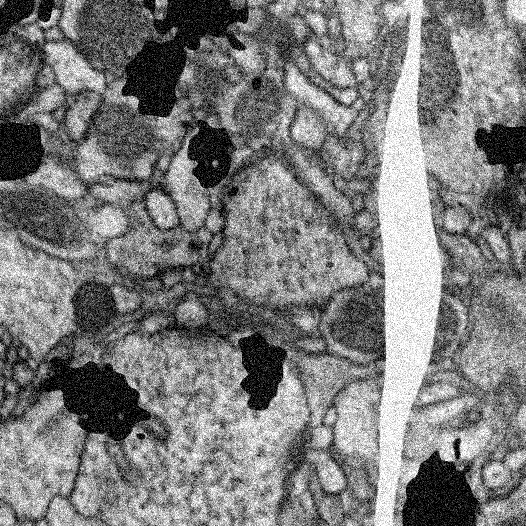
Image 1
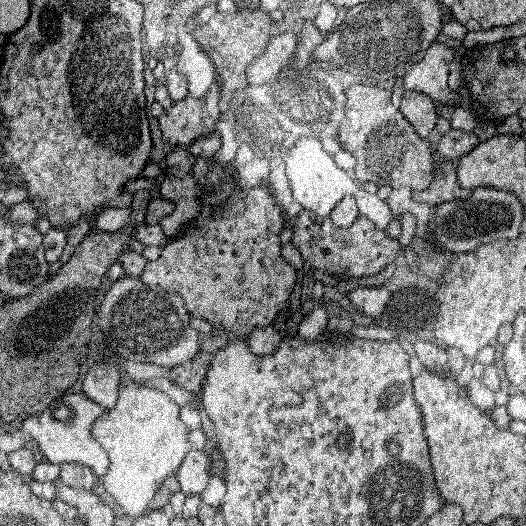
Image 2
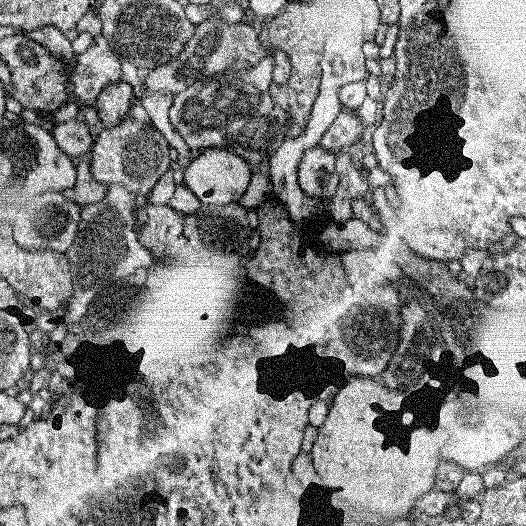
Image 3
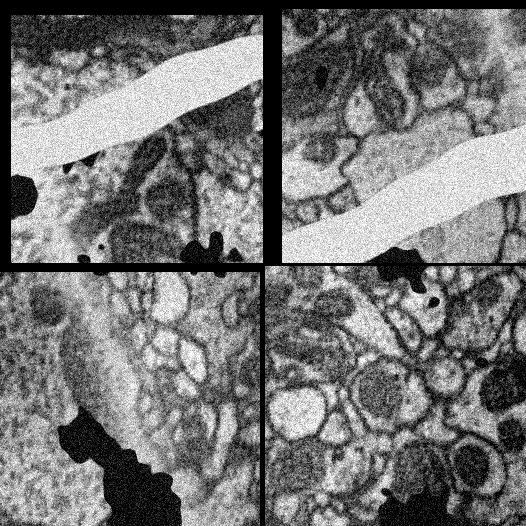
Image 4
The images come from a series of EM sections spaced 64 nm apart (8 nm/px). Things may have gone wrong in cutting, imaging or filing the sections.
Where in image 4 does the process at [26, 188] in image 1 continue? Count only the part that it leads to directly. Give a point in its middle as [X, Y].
[477, 468]

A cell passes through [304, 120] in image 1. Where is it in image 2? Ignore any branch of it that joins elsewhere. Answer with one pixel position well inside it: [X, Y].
[208, 146]

